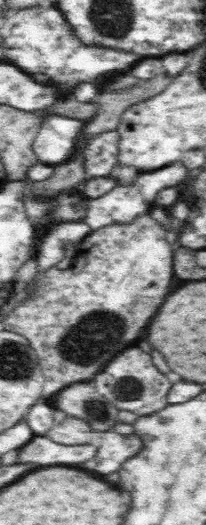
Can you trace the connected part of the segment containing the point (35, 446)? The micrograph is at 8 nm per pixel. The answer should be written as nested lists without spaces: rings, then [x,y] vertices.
[[[34,436],[18,452],[16,464],[32,466],[68,466],[82,464],[96,454],[94,446],[60,446],[48,438]]]

